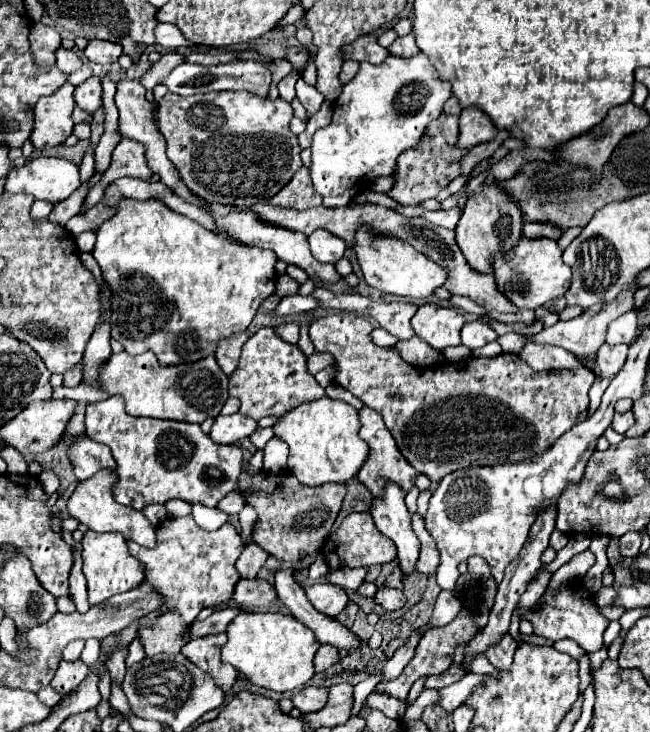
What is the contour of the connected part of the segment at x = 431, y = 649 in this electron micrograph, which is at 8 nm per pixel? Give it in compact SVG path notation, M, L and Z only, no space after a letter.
M475 585L475 587L471 587L471 589L461 591L461 593L459 593L459 599L461 599L461 605L463 605L461 611L459 611L459 615L457 615L449 625L445 625L445 627L429 629L429 631L423 635L423 639L421 639L421 643L419 643L419 647L417 647L417 655L407 663L407 667L403 669L403 673L401 673L397 679L379 683L377 689L385 691L385 693L389 693L389 695L399 695L399 697L401 697L401 695L407 695L407 693L409 693L411 685L413 685L417 679L421 679L421 677L431 677L431 675L441 675L441 673L445 673L445 671L449 669L449 665L453 663L453 657L455 657L455 655L453 655L455 649L457 649L459 645L469 643L469 641L475 637L475 633L479 631L477 625L475 625L475 621L473 621L471 617L477 613L477 607L479 607L479 603L481 603L481 587Z

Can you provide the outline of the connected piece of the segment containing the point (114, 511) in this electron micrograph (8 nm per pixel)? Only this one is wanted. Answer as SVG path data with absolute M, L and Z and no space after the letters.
M103 469L97 475L93 475L91 479L81 481L79 487L73 491L73 495L69 497L69 503L67 503L69 515L75 517L79 523L87 525L91 531L97 531L97 533L111 533L111 531L115 531L115 533L121 533L127 541L135 541L137 545L155 547L155 541L157 541L155 527L147 521L147 517L141 511L135 511L131 507L125 507L125 505L119 505L113 499L111 485L115 481L117 481L117 477L113 475L111 469Z

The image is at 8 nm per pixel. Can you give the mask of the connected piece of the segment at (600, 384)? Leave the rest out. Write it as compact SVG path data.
M603 378L600 381L595 381L589 390L589 407L588 407L588 416L592 415L599 407L601 403L601 397L605 392L607 386L610 384L610 379Z

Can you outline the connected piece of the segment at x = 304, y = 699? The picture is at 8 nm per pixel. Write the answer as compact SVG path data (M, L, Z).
M303 687L299 693L293 695L293 705L301 711L301 713L313 713L323 709L323 705L327 703L327 687Z

